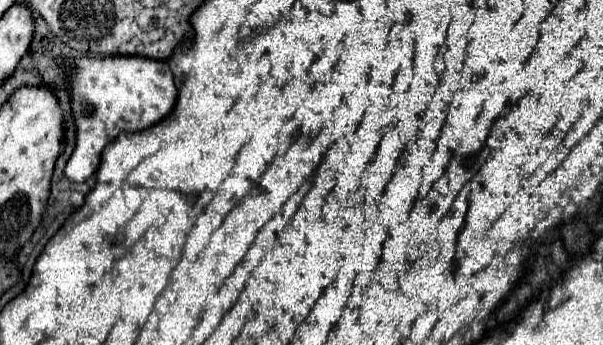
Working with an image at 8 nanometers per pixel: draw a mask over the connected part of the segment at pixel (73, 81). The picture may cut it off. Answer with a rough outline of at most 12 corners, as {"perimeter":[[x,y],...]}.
{"perimeter":[[56,58],[68,72],[76,148],[64,174],[90,178],[118,132],[176,102],[166,62]]}

